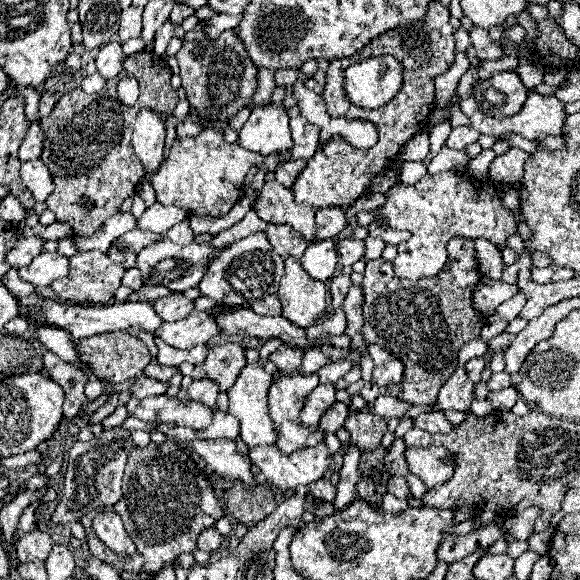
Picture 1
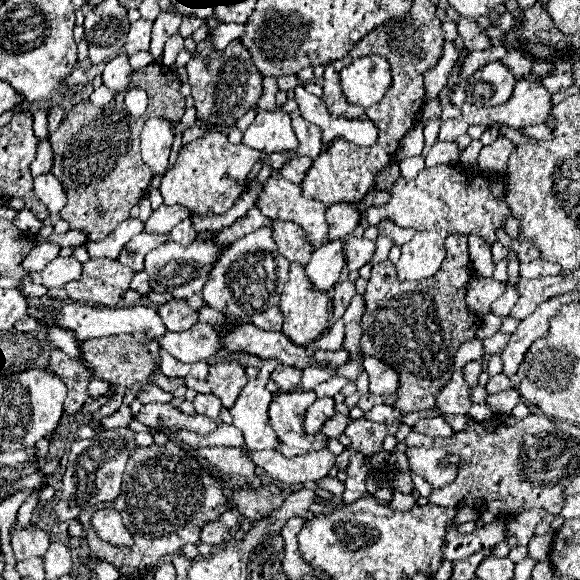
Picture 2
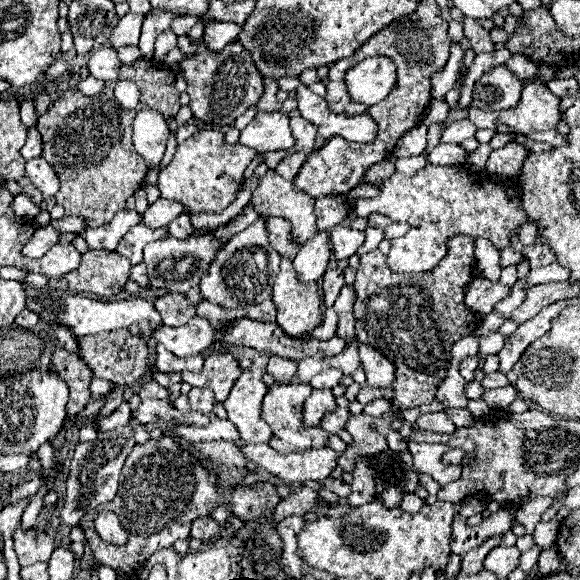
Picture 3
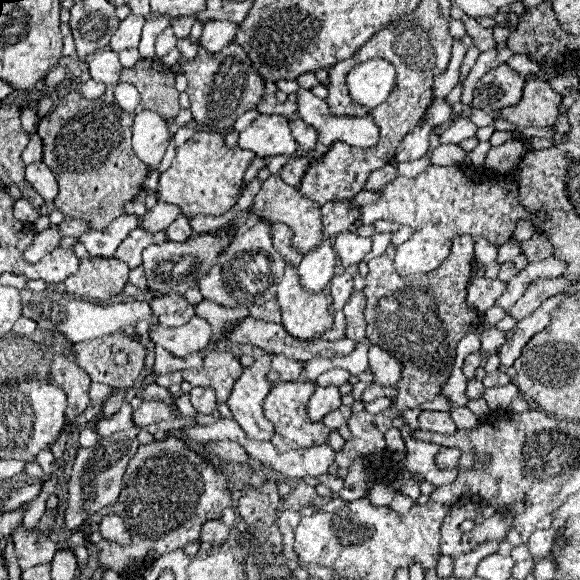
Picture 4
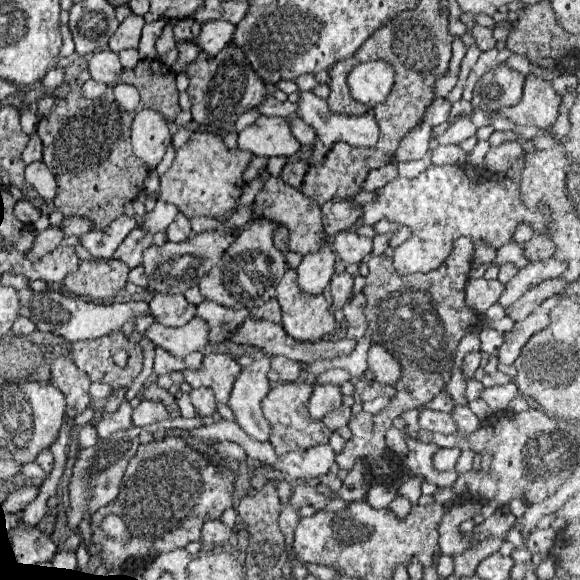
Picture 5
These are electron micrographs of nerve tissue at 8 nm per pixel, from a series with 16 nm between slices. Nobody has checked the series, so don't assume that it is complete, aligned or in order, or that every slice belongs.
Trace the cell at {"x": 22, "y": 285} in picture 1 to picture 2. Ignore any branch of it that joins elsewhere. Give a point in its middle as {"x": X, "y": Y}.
{"x": 29, "y": 288}

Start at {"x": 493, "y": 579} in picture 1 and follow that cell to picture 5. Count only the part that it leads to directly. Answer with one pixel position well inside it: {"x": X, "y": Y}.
{"x": 495, "y": 568}

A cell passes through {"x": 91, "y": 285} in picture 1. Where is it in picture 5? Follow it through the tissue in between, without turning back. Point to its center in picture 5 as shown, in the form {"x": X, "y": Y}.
{"x": 97, "y": 279}

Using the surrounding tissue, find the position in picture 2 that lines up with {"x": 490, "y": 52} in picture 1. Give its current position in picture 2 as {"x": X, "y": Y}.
{"x": 478, "y": 43}

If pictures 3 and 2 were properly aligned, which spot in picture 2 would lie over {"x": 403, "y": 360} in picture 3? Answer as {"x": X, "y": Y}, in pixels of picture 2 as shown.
{"x": 407, "y": 368}

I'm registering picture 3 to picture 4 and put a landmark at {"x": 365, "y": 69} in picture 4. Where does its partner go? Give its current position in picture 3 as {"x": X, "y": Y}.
{"x": 365, "y": 67}

